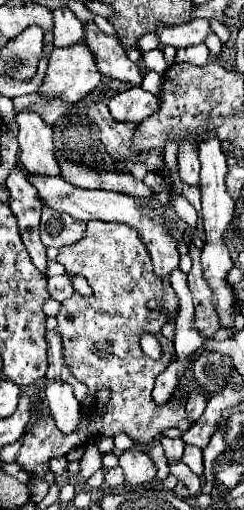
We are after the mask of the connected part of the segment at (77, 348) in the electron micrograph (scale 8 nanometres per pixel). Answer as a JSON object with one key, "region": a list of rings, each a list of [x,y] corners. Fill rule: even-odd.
{"region":[[[90,220],[86,236],[78,244],[58,250],[58,262],[66,268],[68,274],[86,276],[88,284],[94,290],[90,298],[70,296],[68,306],[64,300],[56,314],[56,332],[62,336],[66,366],[70,368],[74,378],[88,388],[86,398],[90,398],[90,414],[80,414],[82,420],[72,434],[60,432],[54,424],[54,418],[46,414],[22,436],[16,464],[34,478],[46,476],[52,458],[60,458],[70,450],[84,448],[86,444],[92,444],[96,438],[100,438],[100,434],[116,436],[124,432],[136,444],[148,446],[166,428],[178,428],[186,432],[194,424],[194,420],[190,420],[184,410],[186,396],[174,396],[164,406],[154,404],[150,396],[156,376],[170,364],[174,356],[174,344],[164,338],[160,330],[168,320],[174,320],[178,316],[180,306],[170,280],[166,278],[166,282],[162,282],[162,278],[154,274],[150,254],[142,240],[136,236],[136,230],[118,222]],[[156,298],[164,300],[164,308],[168,308],[170,314],[164,314],[164,310],[158,308],[148,308],[148,300]],[[142,332],[150,332],[160,340],[164,350],[164,356],[160,360],[152,360],[142,352]],[[102,388],[106,388],[110,396],[102,406],[102,418],[96,420],[94,414],[98,408],[98,390]]]}

